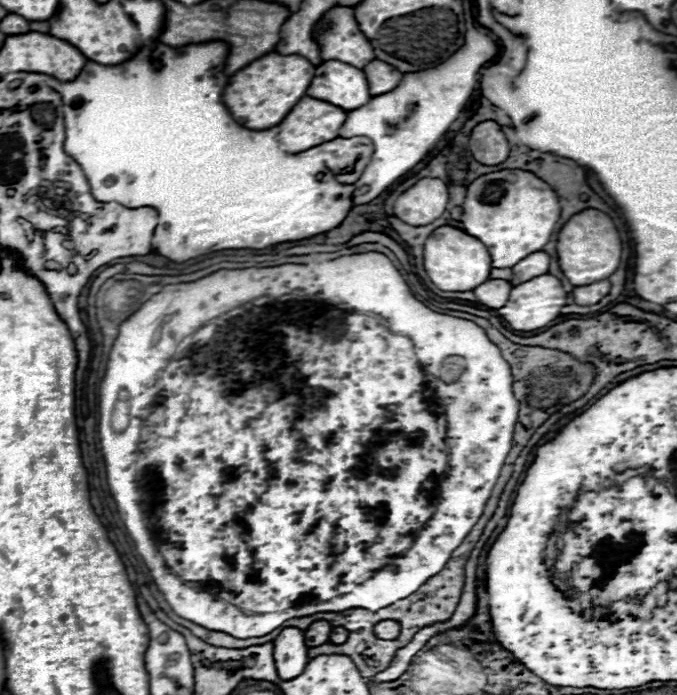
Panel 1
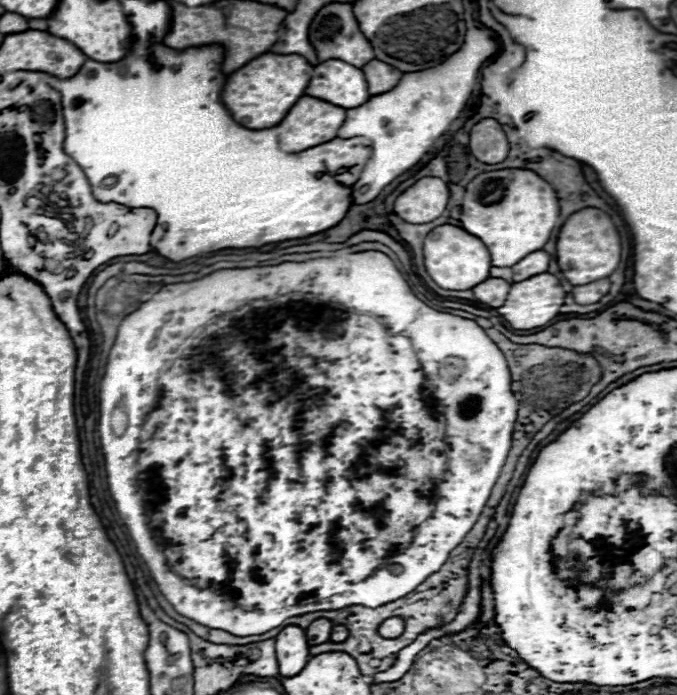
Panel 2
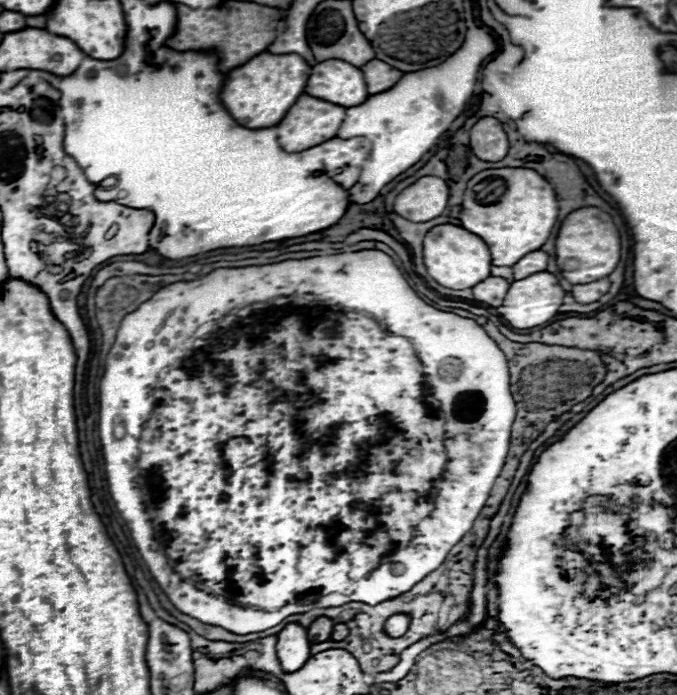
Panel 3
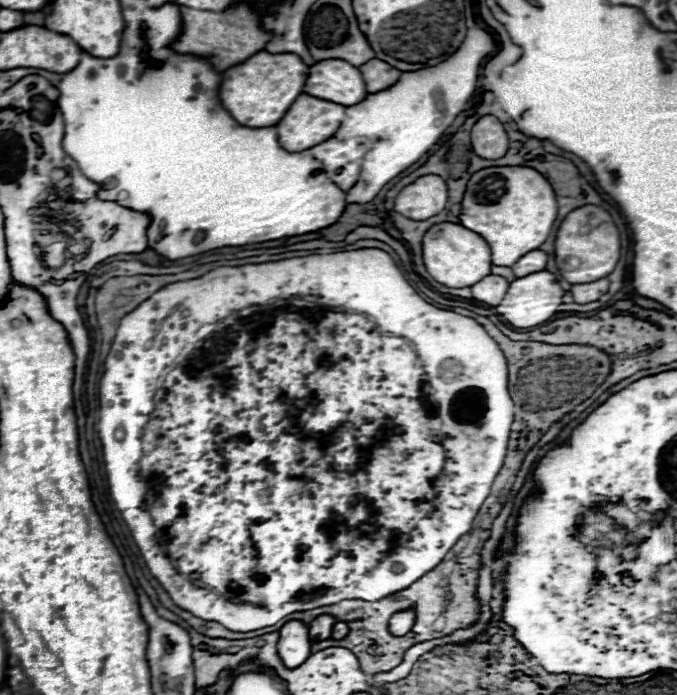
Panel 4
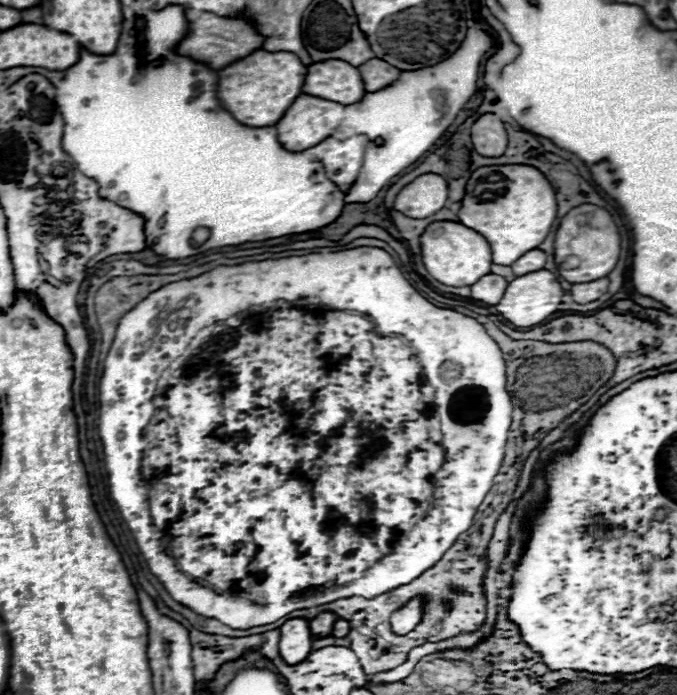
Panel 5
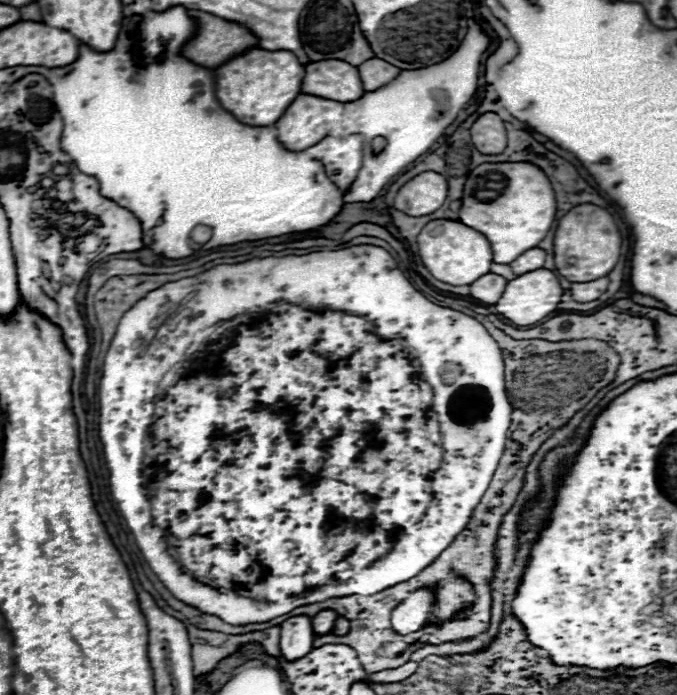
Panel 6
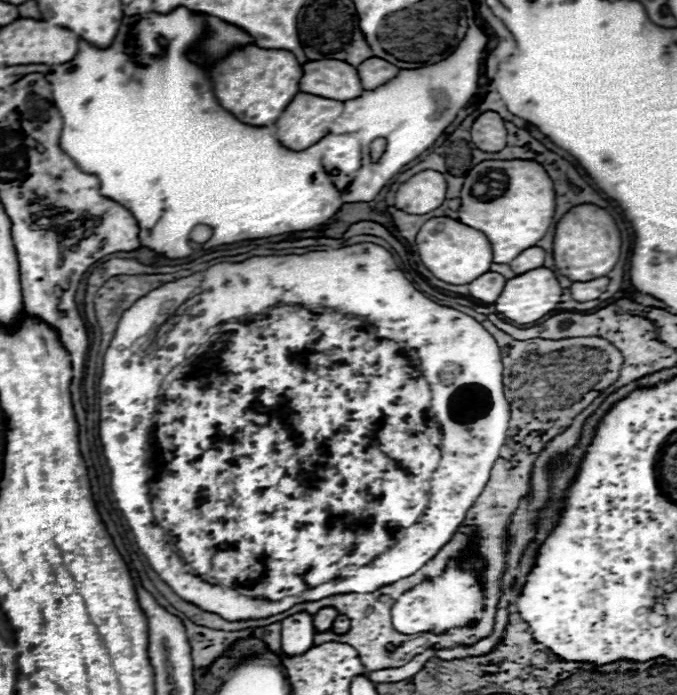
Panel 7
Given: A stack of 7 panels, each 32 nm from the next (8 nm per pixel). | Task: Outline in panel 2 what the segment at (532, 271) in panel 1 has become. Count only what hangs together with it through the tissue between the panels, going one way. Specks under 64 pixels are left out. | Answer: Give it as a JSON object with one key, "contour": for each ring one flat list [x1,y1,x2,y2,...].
{"contour":[[540,250,540,252,532,252,532,256,524,256,524,260,520,260,520,264,514,264,512,270,514,270,514,282,520,282,520,280,526,280,530,276,536,276,536,274,542,274,548,270,548,262,550,262,550,256]]}

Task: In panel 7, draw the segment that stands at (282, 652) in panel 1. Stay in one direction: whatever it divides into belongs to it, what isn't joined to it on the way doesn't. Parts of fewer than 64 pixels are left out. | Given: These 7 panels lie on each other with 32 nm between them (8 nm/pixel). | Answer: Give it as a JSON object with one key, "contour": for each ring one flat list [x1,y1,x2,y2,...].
{"contour":[[296,612,282,620,282,650,288,656,306,652,314,642,314,624,312,614,308,612]]}

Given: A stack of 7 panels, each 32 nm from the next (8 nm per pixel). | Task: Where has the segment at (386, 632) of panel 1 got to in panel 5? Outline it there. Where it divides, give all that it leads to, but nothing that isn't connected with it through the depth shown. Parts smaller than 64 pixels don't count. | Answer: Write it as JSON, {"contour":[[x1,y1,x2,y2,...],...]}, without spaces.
{"contour":[[414,596,412,600,408,600,408,604,398,608,392,614,392,620,390,620,392,632,398,634,398,636,404,636,404,634,412,632,422,620,422,604,424,604,422,596]]}

